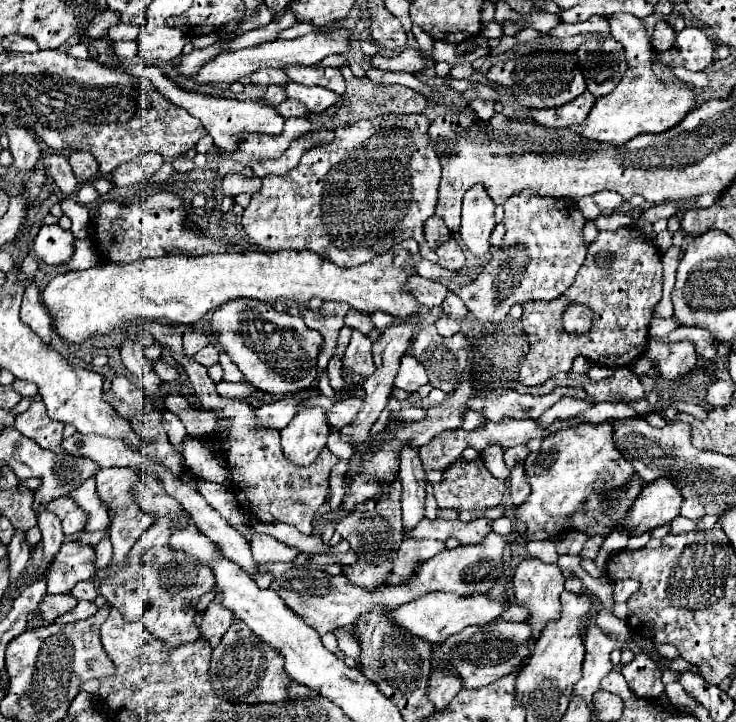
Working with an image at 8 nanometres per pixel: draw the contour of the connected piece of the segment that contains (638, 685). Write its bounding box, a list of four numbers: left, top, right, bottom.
[621,654,665,698]

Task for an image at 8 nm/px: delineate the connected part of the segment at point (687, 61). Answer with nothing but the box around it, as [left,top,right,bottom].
[661,28,715,72]

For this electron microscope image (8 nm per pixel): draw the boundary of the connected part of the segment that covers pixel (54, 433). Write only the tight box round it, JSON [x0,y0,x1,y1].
[15,400,63,454]

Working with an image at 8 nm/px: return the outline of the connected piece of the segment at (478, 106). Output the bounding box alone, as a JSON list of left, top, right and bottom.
[469,100,495,120]

